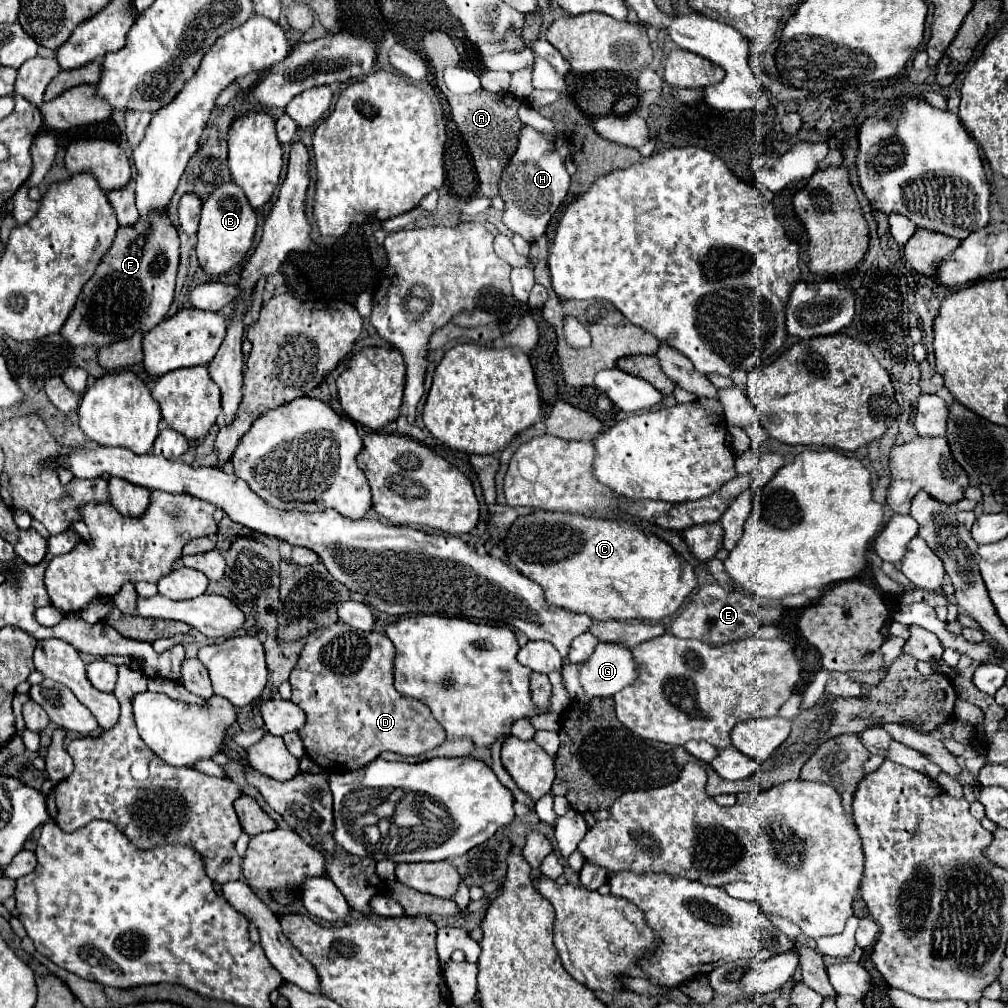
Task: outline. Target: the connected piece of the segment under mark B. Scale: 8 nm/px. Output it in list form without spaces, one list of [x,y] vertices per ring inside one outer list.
[[[234,182],[222,184],[212,192],[212,196],[202,206],[198,242],[196,242],[196,256],[200,268],[208,276],[222,276],[234,266],[238,266],[252,248],[254,232],[256,232],[256,212],[250,208],[244,192]]]

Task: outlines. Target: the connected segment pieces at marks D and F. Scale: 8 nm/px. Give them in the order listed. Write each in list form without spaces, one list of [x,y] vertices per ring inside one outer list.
[[[332,624],[320,630],[314,630],[302,652],[296,668],[290,674],[292,684],[292,702],[298,704],[306,714],[306,726],[298,732],[304,742],[306,754],[328,772],[350,772],[370,764],[380,752],[390,750],[402,756],[420,756],[446,740],[446,732],[432,718],[432,712],[426,704],[400,696],[394,688],[392,678],[392,660],[394,644],[386,634],[380,632],[360,632],[346,624]]]
[[[168,212],[160,218],[138,218],[132,226],[120,226],[116,240],[94,276],[86,282],[76,308],[62,326],[62,336],[74,346],[106,346],[134,332],[148,332],[160,324],[172,304],[180,238]]]

